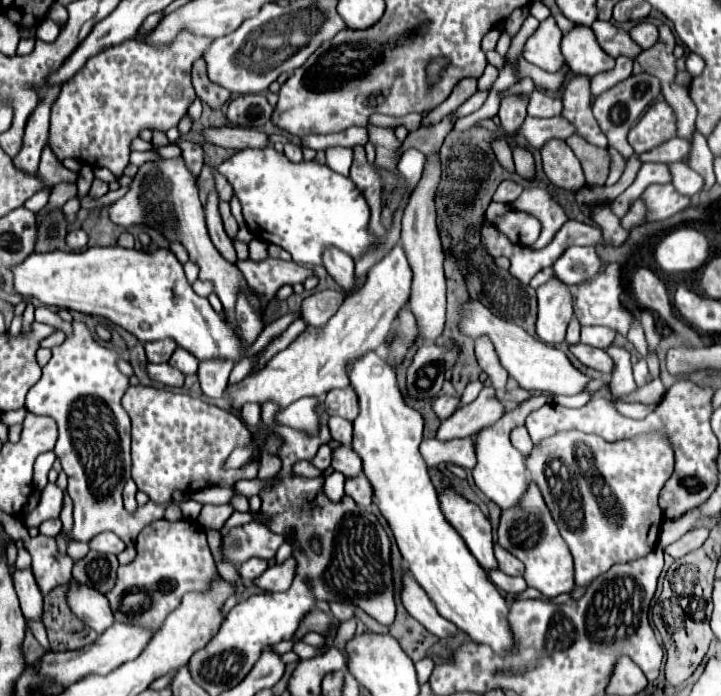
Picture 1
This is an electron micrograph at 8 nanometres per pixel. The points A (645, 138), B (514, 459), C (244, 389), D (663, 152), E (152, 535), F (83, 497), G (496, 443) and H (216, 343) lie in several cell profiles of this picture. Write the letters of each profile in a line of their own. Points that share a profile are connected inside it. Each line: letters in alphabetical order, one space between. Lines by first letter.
A
B G
C
D
E
F
H

